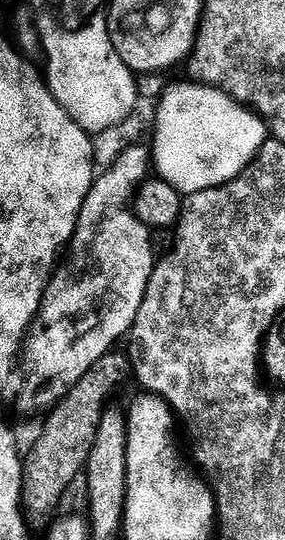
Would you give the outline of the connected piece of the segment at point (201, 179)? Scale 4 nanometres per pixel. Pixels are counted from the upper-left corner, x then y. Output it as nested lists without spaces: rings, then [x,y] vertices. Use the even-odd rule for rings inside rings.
[[[171,83],[158,100],[153,128],[153,167],[180,195],[224,187],[252,166],[267,143],[269,128],[260,115],[231,95],[206,83]],[[159,170],[159,171],[158,171]]]

